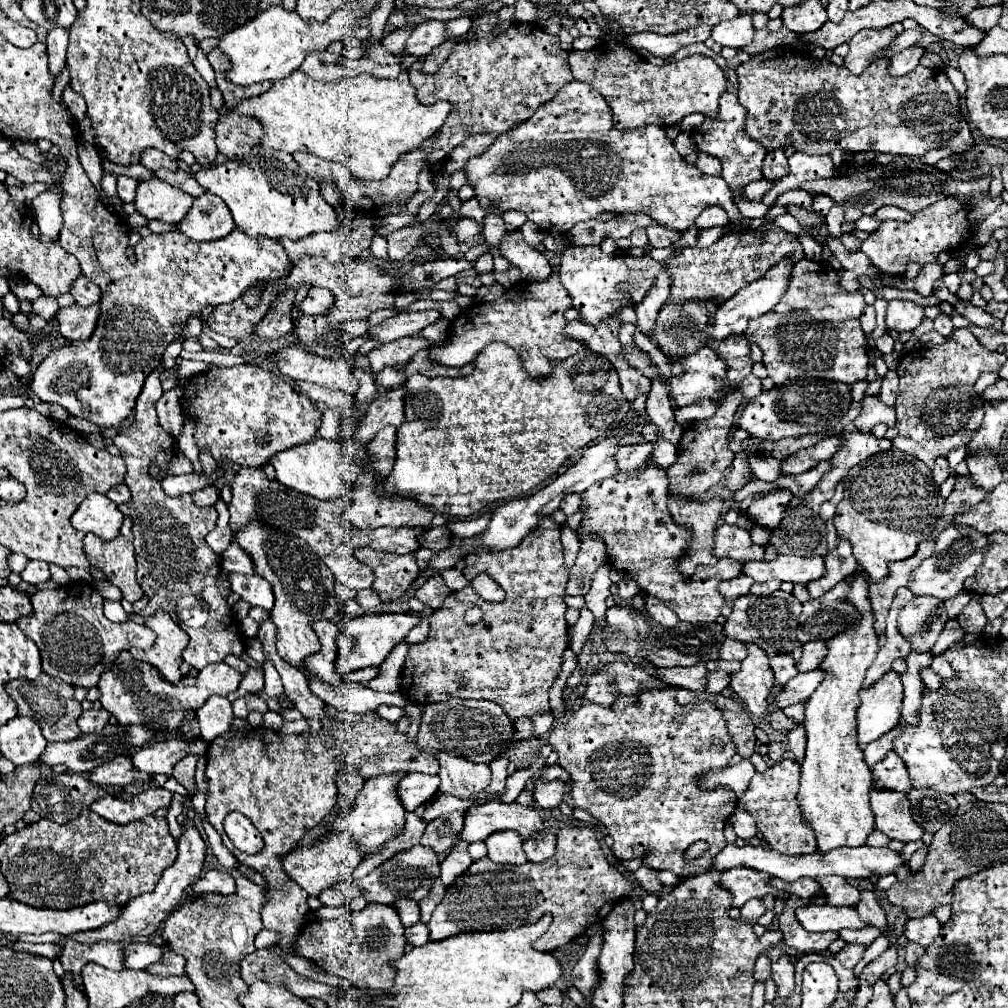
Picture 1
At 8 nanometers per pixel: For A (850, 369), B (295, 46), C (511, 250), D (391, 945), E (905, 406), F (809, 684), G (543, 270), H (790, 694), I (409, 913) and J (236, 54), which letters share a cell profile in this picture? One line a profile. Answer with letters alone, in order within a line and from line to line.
A
B J
C G
D
E
F H
I

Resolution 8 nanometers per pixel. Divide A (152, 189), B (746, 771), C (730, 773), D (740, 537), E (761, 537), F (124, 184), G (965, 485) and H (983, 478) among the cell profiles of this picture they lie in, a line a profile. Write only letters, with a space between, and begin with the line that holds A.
A
B C
D
E
F
G
H

